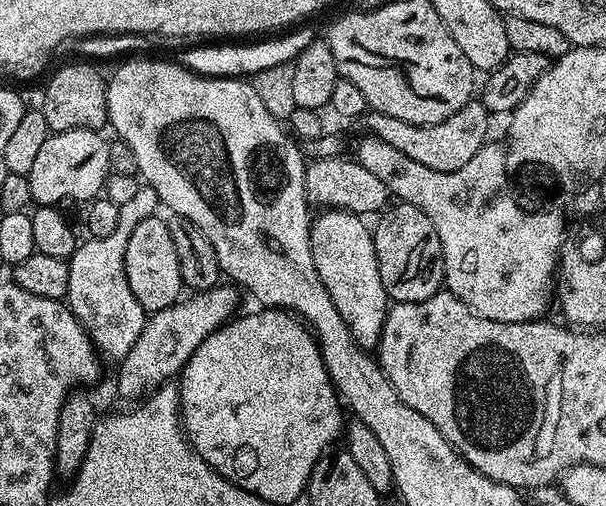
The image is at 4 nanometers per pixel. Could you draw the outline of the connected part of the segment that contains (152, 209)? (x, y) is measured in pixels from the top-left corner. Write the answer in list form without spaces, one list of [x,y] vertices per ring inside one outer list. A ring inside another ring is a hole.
[[[139,187],[130,201],[120,205],[119,224],[112,235],[89,237],[82,240],[73,256],[68,258],[67,295],[65,301],[69,309],[79,319],[81,326],[89,333],[93,346],[102,358],[110,357],[113,363],[120,363],[143,331],[147,314],[145,308],[135,299],[131,283],[127,283],[125,256],[127,239],[131,231],[143,223],[143,219],[158,212],[157,192],[148,187]]]

